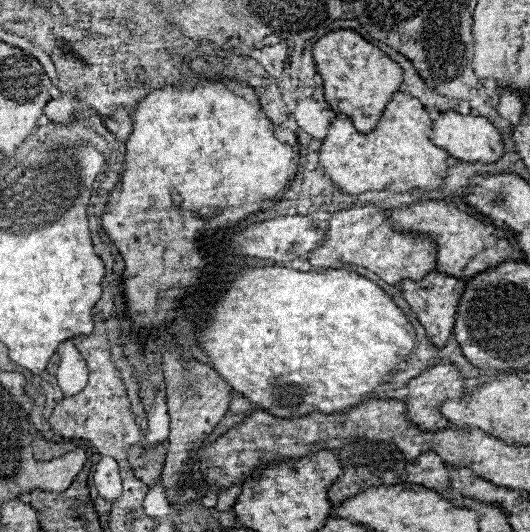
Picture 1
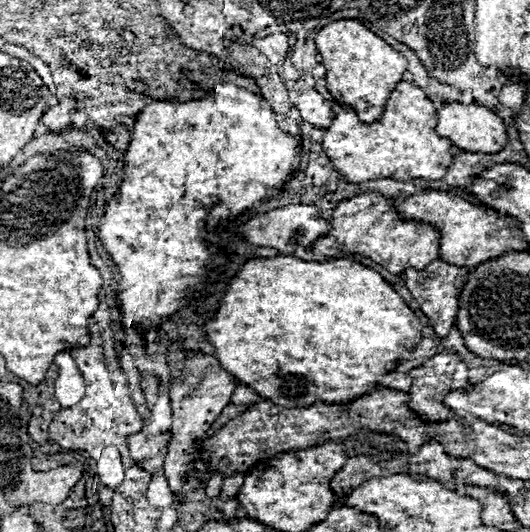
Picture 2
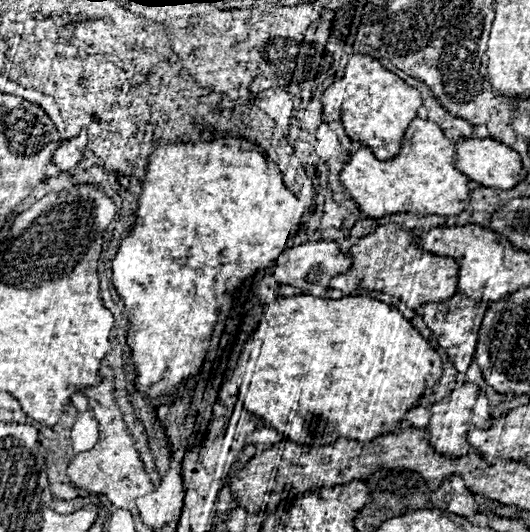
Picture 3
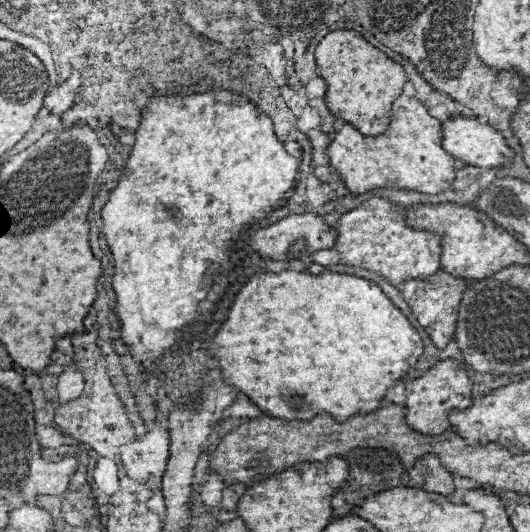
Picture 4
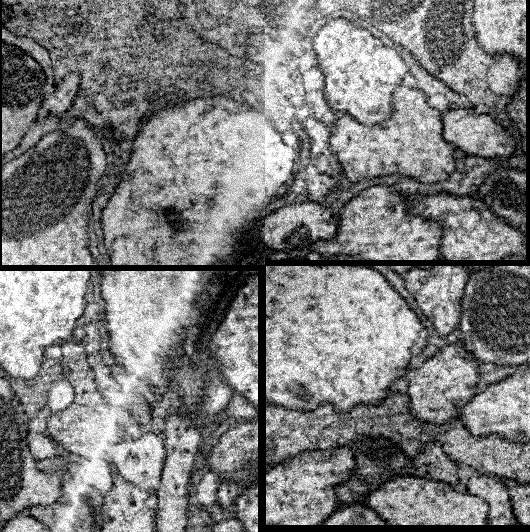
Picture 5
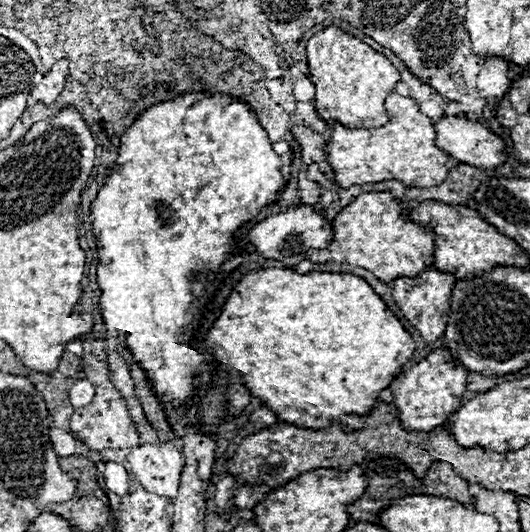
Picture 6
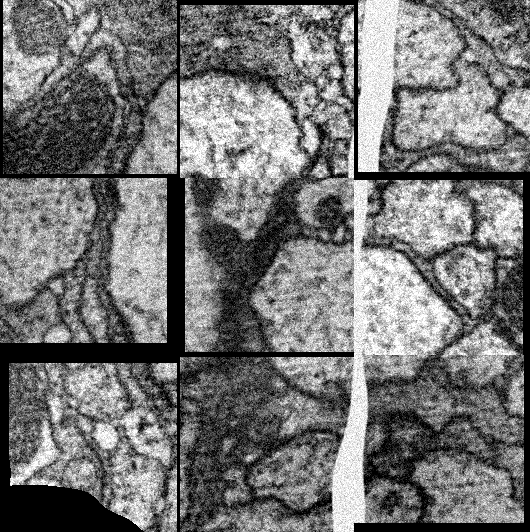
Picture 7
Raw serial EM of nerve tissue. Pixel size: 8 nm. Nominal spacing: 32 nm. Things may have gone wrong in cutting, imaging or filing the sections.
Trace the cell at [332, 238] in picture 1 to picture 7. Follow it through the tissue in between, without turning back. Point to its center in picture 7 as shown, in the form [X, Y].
[421, 206]

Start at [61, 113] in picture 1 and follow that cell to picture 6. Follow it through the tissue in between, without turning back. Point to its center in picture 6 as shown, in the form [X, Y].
[52, 86]

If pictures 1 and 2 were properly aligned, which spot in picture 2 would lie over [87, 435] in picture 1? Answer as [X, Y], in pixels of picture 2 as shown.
[85, 446]

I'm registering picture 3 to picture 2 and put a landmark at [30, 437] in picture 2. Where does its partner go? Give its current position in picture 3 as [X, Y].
[46, 480]

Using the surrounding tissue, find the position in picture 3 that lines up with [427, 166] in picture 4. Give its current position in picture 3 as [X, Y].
[445, 189]

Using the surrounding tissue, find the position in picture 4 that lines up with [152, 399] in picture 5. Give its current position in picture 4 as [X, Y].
[158, 400]

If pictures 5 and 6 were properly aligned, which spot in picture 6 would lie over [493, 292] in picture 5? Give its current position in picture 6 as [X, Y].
[478, 299]

